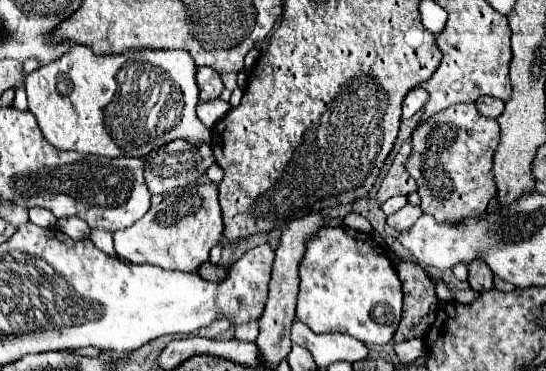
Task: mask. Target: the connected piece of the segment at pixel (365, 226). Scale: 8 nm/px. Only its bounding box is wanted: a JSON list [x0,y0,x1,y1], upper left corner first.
[343,212,373,234]

